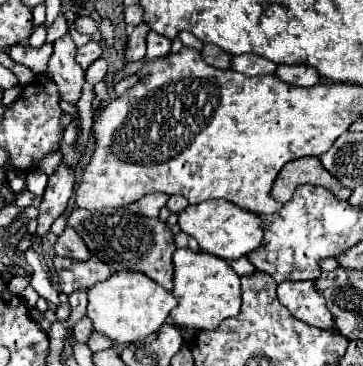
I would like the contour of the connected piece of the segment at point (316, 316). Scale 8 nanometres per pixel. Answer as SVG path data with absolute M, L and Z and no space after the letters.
M284 280L278 284L278 300L290 310L298 320L318 326L318 328L334 328L332 316L328 316L326 302L322 294L316 290L312 280Z

